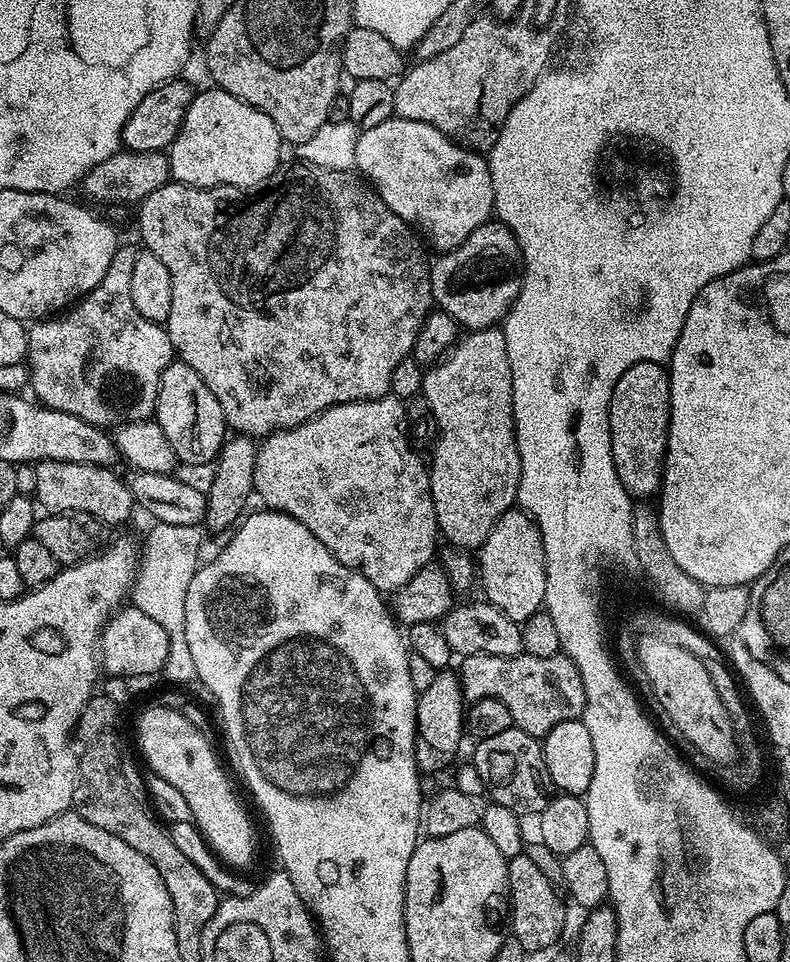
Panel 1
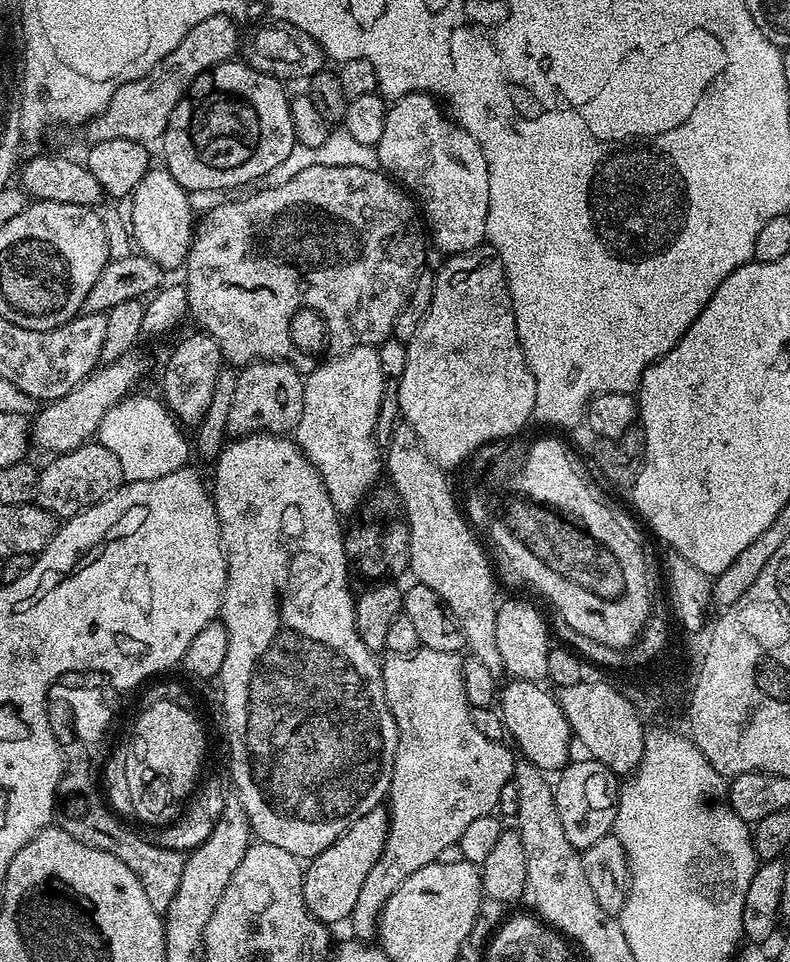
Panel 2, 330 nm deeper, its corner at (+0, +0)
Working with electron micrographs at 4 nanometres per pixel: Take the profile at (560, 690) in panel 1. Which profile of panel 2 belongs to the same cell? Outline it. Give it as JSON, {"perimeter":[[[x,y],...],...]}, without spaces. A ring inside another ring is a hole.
{"perimeter":[[[419,647],[410,656],[389,655],[383,661],[380,673],[386,694],[386,706],[390,706],[390,714],[398,730],[398,746],[394,754],[394,770],[392,781],[388,787],[388,837],[382,858],[366,874],[366,882],[362,882],[362,890],[354,902],[354,910],[350,917],[351,935],[361,942],[368,942],[377,935],[380,926],[380,915],[390,902],[390,896],[414,870],[422,870],[422,866],[439,861],[442,850],[446,846],[459,844],[462,833],[470,822],[483,816],[493,815],[501,801],[502,786],[513,779],[514,768],[508,764],[484,764],[484,747],[486,741],[472,721],[472,709],[466,698],[466,682],[462,678],[464,656],[460,652],[446,650],[430,650]]]}

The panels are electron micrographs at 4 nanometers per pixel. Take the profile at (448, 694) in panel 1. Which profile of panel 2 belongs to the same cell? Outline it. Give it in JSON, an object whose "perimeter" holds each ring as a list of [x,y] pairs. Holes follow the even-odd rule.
{"perimeter":[[[381,806],[362,814],[354,826],[350,826],[322,854],[313,856],[304,868],[304,901],[320,921],[335,926],[339,920],[347,921],[354,910],[354,902],[366,882],[366,874],[374,870],[378,858],[382,858],[388,837],[388,810]]]}

